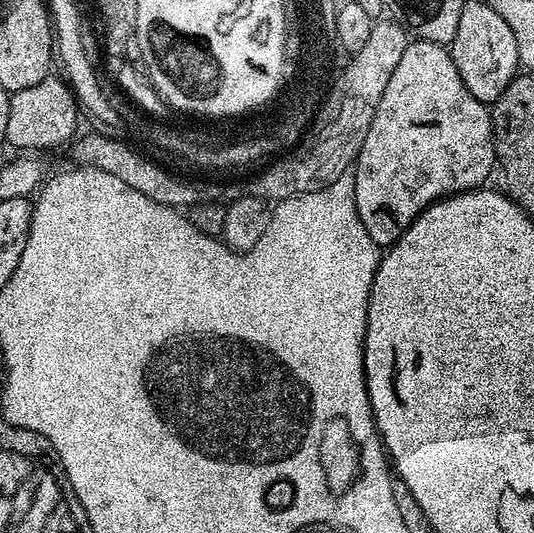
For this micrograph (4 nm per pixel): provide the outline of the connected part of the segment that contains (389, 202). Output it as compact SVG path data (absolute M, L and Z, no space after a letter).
M426 39L410 42L399 65L395 65L395 73L391 73L391 81L387 81L387 89L383 89L383 97L379 97L375 117L371 117L367 137L363 141L361 152L357 155L357 162L352 168L355 177L355 209L359 213L359 221L363 221L363 229L371 233L371 241L375 241L378 247L388 249L430 205L437 203L440 199L446 199L449 195L478 190L484 184L481 182L492 171L495 171L495 156L493 153L493 116L490 108L479 102L467 89L467 85L463 85L463 77L459 77L459 69L455 69L452 54L442 44L429 43Z

